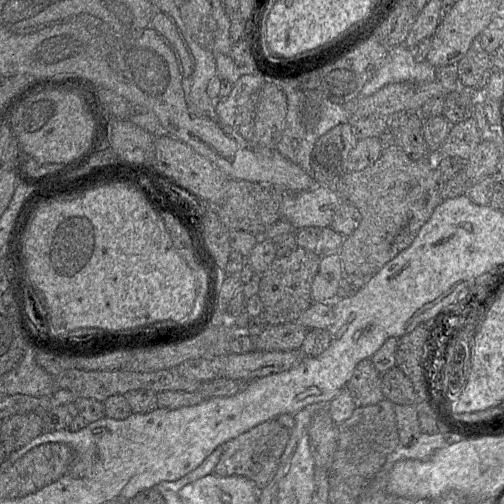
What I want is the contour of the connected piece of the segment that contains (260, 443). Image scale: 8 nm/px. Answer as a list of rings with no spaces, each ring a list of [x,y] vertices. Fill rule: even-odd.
[[[276,419],[262,422],[223,444],[223,452],[213,474],[221,477],[242,477],[260,491],[273,479],[289,439],[290,430],[279,424]]]

